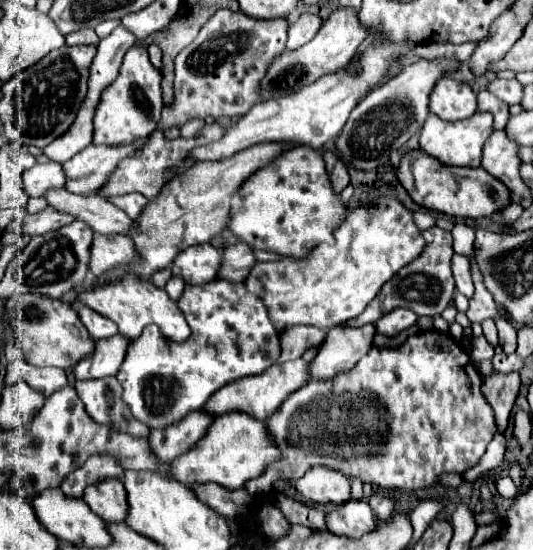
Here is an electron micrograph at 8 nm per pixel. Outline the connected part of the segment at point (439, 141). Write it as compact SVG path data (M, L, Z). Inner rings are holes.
M430 113L430 117L426 119L426 125L422 125L422 131L420 131L420 149L444 165L480 167L482 145L486 137L490 137L492 133L490 125L492 125L490 113L474 113L474 117L466 121L452 121L452 123L442 121L440 117Z

